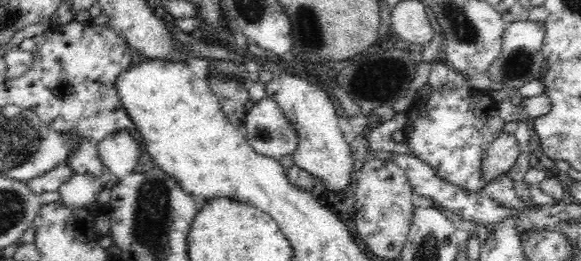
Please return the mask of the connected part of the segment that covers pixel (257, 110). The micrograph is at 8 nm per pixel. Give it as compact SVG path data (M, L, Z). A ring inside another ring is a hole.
M272 98L257 101L245 115L244 124L247 142L257 154L281 160L283 156L294 155L299 146L295 127Z

